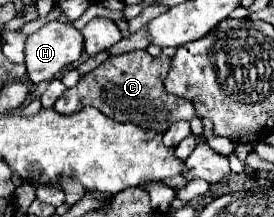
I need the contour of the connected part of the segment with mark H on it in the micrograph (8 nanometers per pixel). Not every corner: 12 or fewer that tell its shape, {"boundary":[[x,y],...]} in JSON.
{"boundary":[[53,20],[27,36],[27,76],[53,80],[83,52],[71,22]]}

